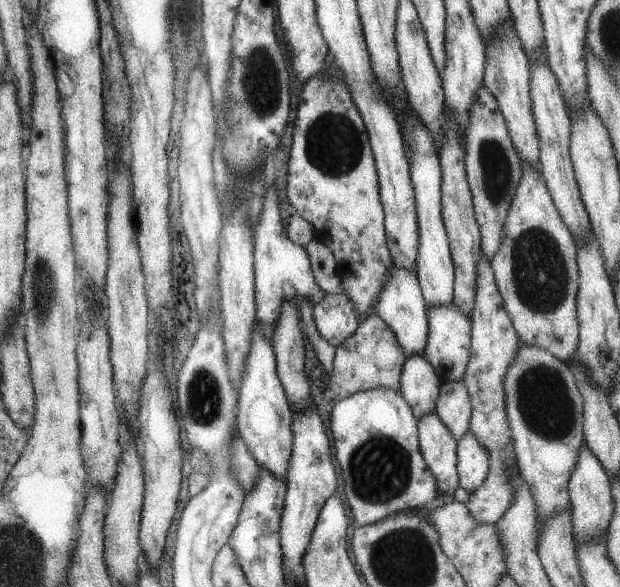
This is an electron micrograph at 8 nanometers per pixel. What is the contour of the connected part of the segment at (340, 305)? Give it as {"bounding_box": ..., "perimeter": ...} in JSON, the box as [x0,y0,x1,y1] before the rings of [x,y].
{"bounding_box":[312,292,361,346],"perimeter":[[[345,292],[325,293],[312,306],[312,319],[317,334],[330,346],[341,344],[359,326],[361,317]]]}

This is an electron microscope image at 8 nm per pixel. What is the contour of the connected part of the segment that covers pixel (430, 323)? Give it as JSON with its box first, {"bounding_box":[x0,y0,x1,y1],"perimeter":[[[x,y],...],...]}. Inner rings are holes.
{"bounding_box":[423,304,470,382],"perimeter":[[[445,304],[445,306],[435,306],[426,309],[427,318],[427,341],[423,355],[425,360],[431,364],[435,374],[440,378],[440,382],[457,382],[465,374],[466,364],[469,358],[470,328],[469,318],[455,308],[455,304]]]}

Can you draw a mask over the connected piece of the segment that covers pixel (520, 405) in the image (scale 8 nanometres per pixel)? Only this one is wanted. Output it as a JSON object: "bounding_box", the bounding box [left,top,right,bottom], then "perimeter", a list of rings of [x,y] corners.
{"bounding_box":[503,342,584,534],"perimeter":[[[521,342],[503,374],[503,392],[516,465],[521,478],[530,486],[539,534],[541,520],[570,508],[567,482],[584,443],[581,396],[566,363]]]}

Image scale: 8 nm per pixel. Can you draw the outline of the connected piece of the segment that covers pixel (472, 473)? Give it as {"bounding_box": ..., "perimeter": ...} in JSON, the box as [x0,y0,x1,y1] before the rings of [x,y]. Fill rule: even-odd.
{"bounding_box":[456,431,489,493],"perimeter":[[[467,431],[456,442],[456,470],[458,486],[472,493],[487,476],[489,456],[487,450]]]}

